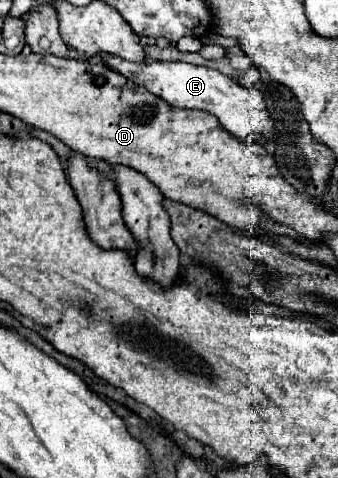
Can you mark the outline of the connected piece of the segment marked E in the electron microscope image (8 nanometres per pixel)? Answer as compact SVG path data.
M99 54L97 56L103 64L107 64L111 70L123 74L127 80L145 86L155 96L163 98L165 102L177 106L177 108L197 108L213 114L221 126L237 136L243 142L267 142L275 138L275 124L265 108L263 94L257 88L241 86L239 82L233 82L229 76L221 74L219 70L207 68L207 66L193 66L187 62L129 62L115 54Z

